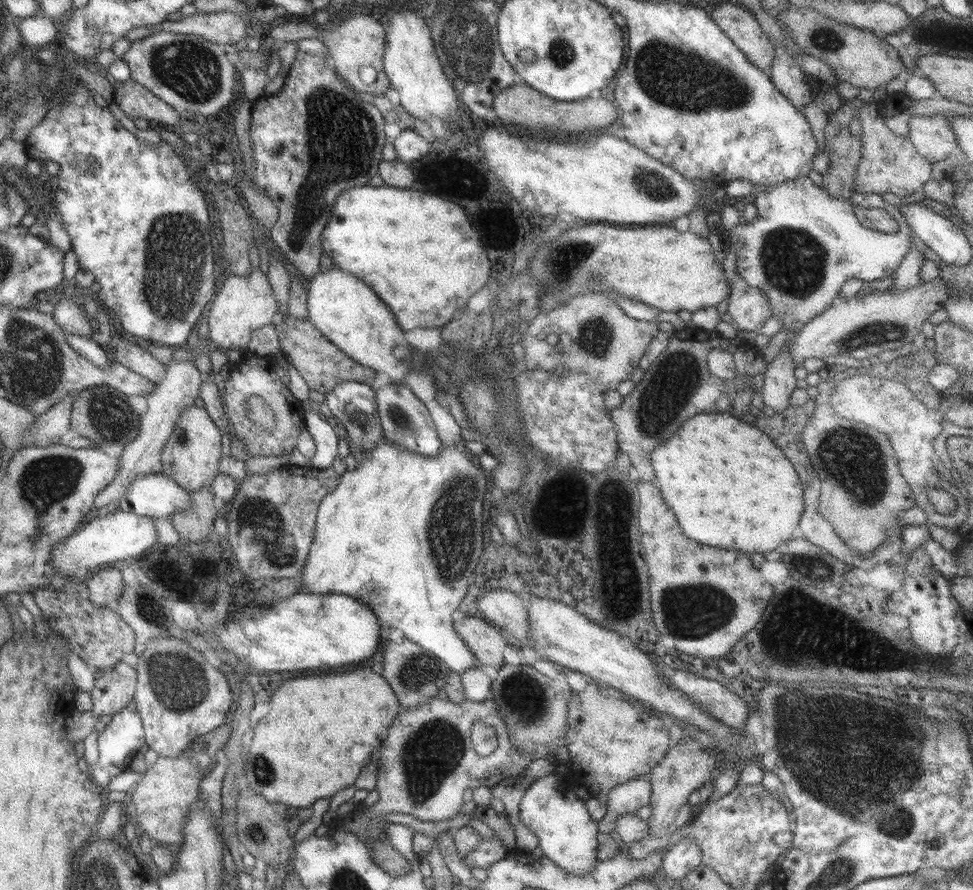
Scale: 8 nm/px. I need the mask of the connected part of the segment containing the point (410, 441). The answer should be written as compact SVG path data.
M387 384L375 391L375 406L386 442L398 444L401 448L425 457L437 457L443 444L437 437L435 425L429 417L429 411L403 384Z

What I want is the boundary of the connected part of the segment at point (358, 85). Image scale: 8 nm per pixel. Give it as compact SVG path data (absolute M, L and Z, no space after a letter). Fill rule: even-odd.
M353 16L345 24L337 26L335 30L327 30L317 25L308 26L306 23L290 24L277 22L277 18L267 21L268 28L265 27L265 34L275 39L277 43L297 42L304 38L312 38L321 41L327 48L330 59L332 60L333 70L341 76L342 80L349 84L358 93L366 92L371 95L384 94L390 86L386 74L383 70L383 55L385 44L385 32L379 22L367 16ZM362 66L371 66L375 70L375 80L370 84L361 81L359 70Z

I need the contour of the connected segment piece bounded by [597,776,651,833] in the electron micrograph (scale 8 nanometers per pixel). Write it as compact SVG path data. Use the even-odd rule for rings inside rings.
M641 776L641 778L631 779L610 788L607 793L606 814L597 822L597 832L610 833L613 831L615 829L615 821L617 821L617 817L635 814L636 811L639 808L642 808L643 805L649 804L650 796L651 787L648 776Z

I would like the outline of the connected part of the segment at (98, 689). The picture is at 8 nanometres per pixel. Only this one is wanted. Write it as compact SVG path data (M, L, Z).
M122 661L101 670L100 674L90 690L92 698L90 711L96 717L103 714L112 715L123 710L131 702L136 685L136 670Z

